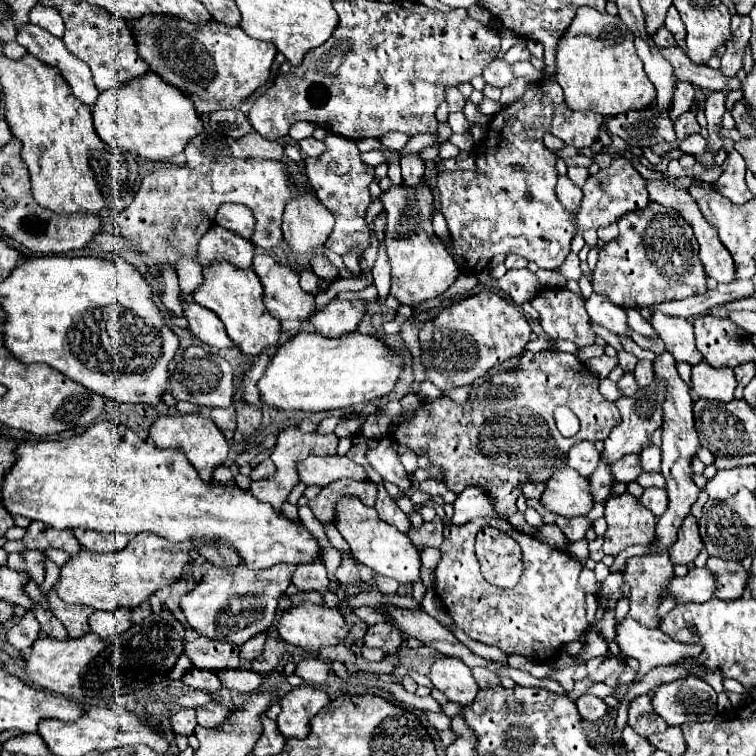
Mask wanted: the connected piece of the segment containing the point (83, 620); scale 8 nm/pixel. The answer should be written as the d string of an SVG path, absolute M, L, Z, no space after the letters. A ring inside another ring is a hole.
M55 589L49 591L47 599L49 599L49 609L51 609L51 613L65 625L67 635L69 635L71 639L83 637L85 633L91 631L91 629L89 629L89 623L87 623L89 615L93 613L91 607L73 607L73 605L67 605L67 603L63 603L63 601L59 599L59 595L55 593Z

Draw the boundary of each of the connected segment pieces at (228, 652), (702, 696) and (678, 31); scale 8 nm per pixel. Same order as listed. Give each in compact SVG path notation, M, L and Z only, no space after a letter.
M197 637L183 645L183 655L189 657L195 669L219 671L239 667L239 647L227 641L211 641L207 637Z
M697 677L659 685L651 697L653 709L669 725L711 721L717 715L717 693Z
M671 7L671 9L667 11L665 27L673 33L677 47L681 47L681 51L687 53L687 49L683 49L683 41L685 41L685 25L683 25L683 21L681 21L681 17L679 17L679 13L677 13L675 7Z

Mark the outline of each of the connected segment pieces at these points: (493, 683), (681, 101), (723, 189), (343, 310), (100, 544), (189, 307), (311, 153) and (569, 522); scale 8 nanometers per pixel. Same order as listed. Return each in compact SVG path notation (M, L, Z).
M481 667L471 669L471 673L473 673L473 677L475 677L475 681L477 681L477 685L479 685L481 689L497 687L497 685L499 685L499 681L501 681L495 673L489 673L487 669L481 669Z
M677 81L677 89L675 89L675 97L673 97L673 109L671 109L671 121L677 121L683 113L691 111L693 105L695 105L693 85L685 83L685 81Z
M723 141L723 149L727 151L727 159L723 163L723 173L713 183L713 189L729 201L743 205L753 199L753 193L745 185L745 161L733 149L733 141Z
M331 299L321 311L317 311L311 317L311 323L315 325L315 331L319 331L325 337L339 337L355 331L363 315L365 303L361 299L353 301Z
M73 529L73 535L83 549L97 553L115 553L129 543L129 535L125 533L95 533L91 529Z
M183 301L183 315L189 323L191 333L201 339L205 345L215 347L215 349L229 349L233 347L233 341L227 337L219 317L215 317L215 313L211 313L209 309L203 309L201 305L197 305L195 301Z
M307 137L307 139L299 141L297 145L299 145L299 149L301 149L307 157L319 157L319 155L325 151L325 145L323 145L321 141L313 139L313 137Z
M581 515L581 517L573 517L573 519L557 519L555 521L557 527L567 535L567 539L573 543L573 541L581 541L587 533L587 529L593 525L593 521L587 517L587 515Z

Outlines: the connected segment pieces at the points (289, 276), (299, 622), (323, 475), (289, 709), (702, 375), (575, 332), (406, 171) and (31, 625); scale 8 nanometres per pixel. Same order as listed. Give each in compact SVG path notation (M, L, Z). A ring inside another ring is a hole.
M261 253L253 259L253 271L265 287L267 311L283 319L309 319L315 311L315 295L299 287L299 273L287 265L277 263L271 255Z
M301 603L299 607L287 609L279 621L279 635L307 651L341 643L349 633L345 615L339 607L321 607L315 603Z
M339 455L307 457L295 469L297 469L299 481L305 485L327 487L329 483L337 479L357 479L357 481L367 479L365 471L355 461L351 461L349 457L339 457Z
M299 685L291 689L281 699L281 713L277 717L277 727L283 737L303 739L309 733L309 721L329 703L325 691L309 685Z
M701 361L691 369L691 389L699 397L707 397L711 401L733 401L733 391L737 387L733 369L723 367L715 369L707 365L707 361Z
M541 289L531 299L531 307L539 313L539 323L551 339L573 341L577 347L595 343L583 297L569 289Z
M407 155L401 159L401 171L403 171L403 183L415 187L423 179L425 165L419 155Z
M27 611L25 617L23 617L15 627L11 627L11 631L7 633L7 641L9 641L15 649L21 651L21 649L27 649L27 647L33 645L33 641L35 641L37 635L39 635L39 631L41 631L39 621L35 619L35 615L33 615L31 611Z

